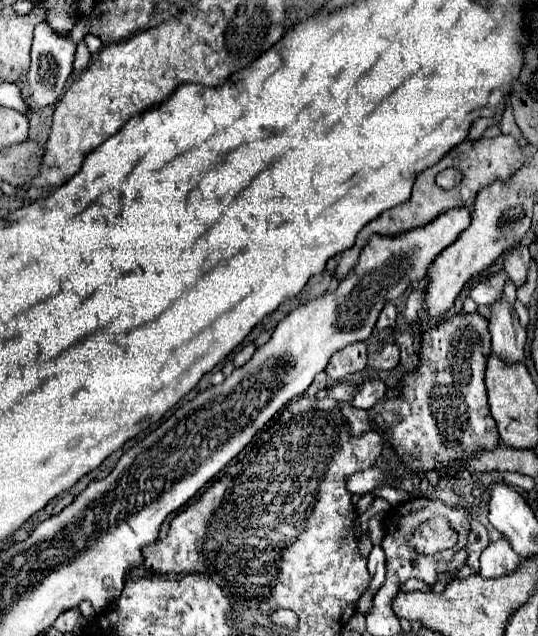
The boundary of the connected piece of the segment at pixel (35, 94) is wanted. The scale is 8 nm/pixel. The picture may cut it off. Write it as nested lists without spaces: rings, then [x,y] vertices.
[[[40,22],[34,28],[34,44],[32,44],[32,62],[26,72],[26,76],[18,82],[22,90],[28,90],[26,104],[30,112],[38,112],[48,104],[56,104],[64,92],[64,84],[68,76],[72,74],[72,62],[74,62],[76,46],[68,40],[68,36],[54,36],[54,30],[48,26],[48,22]]]

